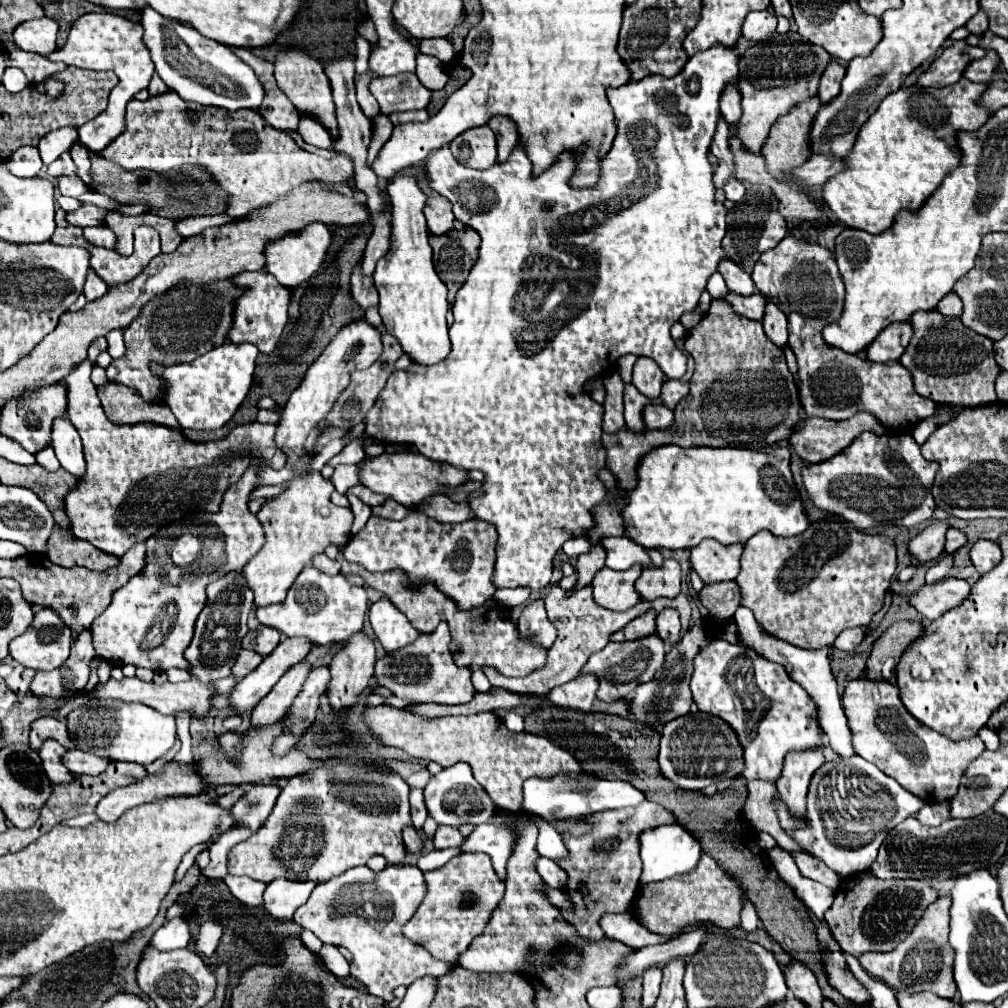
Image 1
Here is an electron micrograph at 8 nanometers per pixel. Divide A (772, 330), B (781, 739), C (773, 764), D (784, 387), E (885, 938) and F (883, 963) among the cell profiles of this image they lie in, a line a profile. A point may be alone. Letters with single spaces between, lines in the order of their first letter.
A
B C
D
E
F

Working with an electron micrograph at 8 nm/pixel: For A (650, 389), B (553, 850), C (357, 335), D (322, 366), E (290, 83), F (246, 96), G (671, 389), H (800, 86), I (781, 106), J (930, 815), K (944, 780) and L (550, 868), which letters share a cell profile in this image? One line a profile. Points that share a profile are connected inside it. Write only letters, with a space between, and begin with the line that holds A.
A
B
C D
E
F
G
H I
J
K
L

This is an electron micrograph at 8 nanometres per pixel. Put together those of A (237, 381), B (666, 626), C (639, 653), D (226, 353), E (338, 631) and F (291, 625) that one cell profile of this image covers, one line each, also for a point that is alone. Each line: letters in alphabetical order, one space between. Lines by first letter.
A D
B
C
E F

